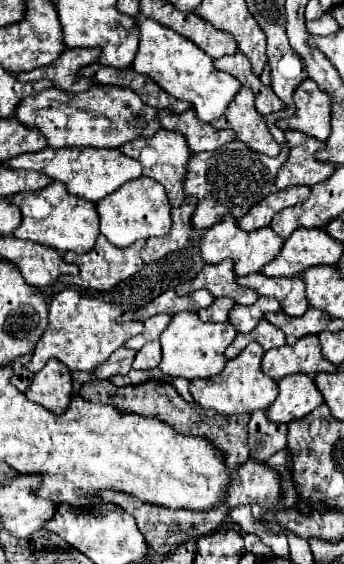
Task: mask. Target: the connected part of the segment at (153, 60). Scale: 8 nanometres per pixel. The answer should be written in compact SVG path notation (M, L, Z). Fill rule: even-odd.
M137 16L137 18L139 18L137 26L141 30L141 36L139 36L139 52L133 62L133 70L139 74L151 76L171 96L191 102L197 116L203 122L213 122L221 118L227 106L233 102L235 94L243 88L243 84L235 76L215 70L213 58L205 54L203 50L199 50L195 42L183 38L175 30L165 28L149 18L143 18L143 16Z

